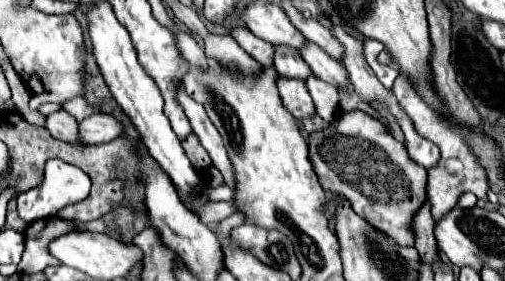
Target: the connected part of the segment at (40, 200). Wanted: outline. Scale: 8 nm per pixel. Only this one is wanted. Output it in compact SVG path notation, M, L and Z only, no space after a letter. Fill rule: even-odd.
M52 158L44 166L42 184L36 186L36 188L30 188L30 190L26 190L26 192L22 192L18 196L18 214L26 222L34 222L34 220L48 218L48 216L56 216L56 212L60 208L84 200L88 196L88 192L90 192L90 178L80 168Z

